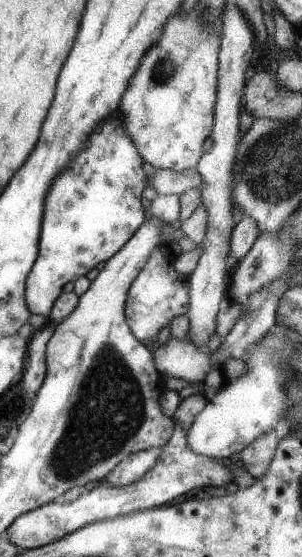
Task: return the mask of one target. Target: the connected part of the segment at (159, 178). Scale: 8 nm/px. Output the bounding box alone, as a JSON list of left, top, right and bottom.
[146,168,201,196]

